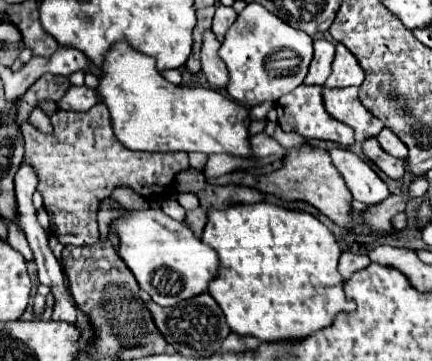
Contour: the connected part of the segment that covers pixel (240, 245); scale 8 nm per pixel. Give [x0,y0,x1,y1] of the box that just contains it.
[201,202,355,342]

